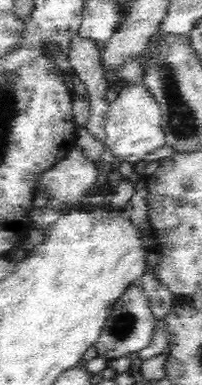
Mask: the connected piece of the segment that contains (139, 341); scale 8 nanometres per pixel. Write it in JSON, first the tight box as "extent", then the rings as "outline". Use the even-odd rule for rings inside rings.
{"extent":[93,284,157,361],"outline":[[[138,284],[133,285],[121,295],[120,299],[115,301],[113,311],[111,311],[108,321],[105,323],[93,348],[97,350],[99,357],[105,358],[107,361],[117,360],[122,356],[129,356],[129,354],[136,351],[141,351],[151,343],[157,321],[153,314],[149,297]]]}

